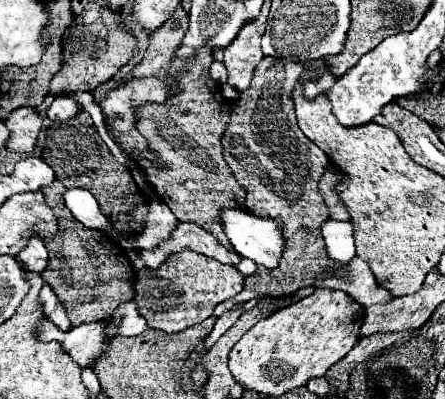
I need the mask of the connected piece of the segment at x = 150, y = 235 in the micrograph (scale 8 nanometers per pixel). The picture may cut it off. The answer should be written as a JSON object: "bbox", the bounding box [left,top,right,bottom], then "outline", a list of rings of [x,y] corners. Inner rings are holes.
{"bbox":[132,199,178,249],"outline":[[[152,199],[146,229],[132,237],[134,245],[138,245],[140,249],[156,249],[160,243],[172,237],[176,225],[178,219],[174,217],[174,213],[164,203],[160,203],[160,199]]]}

